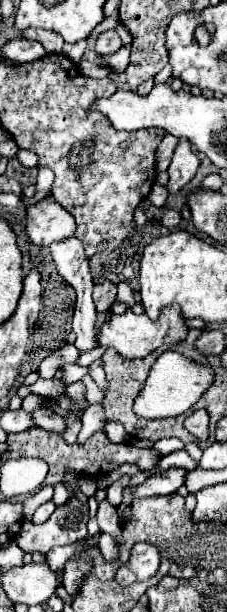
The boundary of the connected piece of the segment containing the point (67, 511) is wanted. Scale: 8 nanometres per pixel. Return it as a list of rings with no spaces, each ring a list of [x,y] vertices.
[[[70,498],[64,506],[58,506],[44,524],[32,524],[30,520],[24,520],[16,536],[16,544],[30,554],[46,554],[54,546],[66,546],[84,540],[88,536],[86,524],[88,506],[84,506],[78,498]]]

